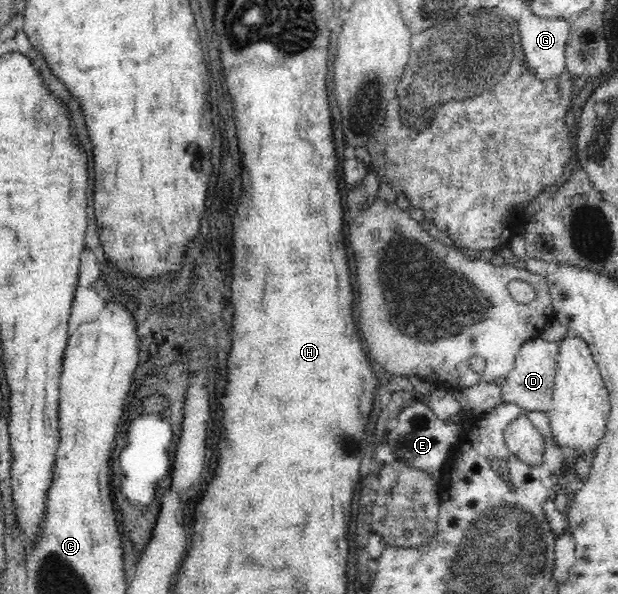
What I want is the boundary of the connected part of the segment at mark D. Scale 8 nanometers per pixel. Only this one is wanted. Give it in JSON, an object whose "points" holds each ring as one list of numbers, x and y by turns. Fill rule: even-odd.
{"points":[[540,336,529,339,517,352,514,368,502,384,502,402,519,405,524,411,549,412,553,408,554,379,559,341,545,342]]}

